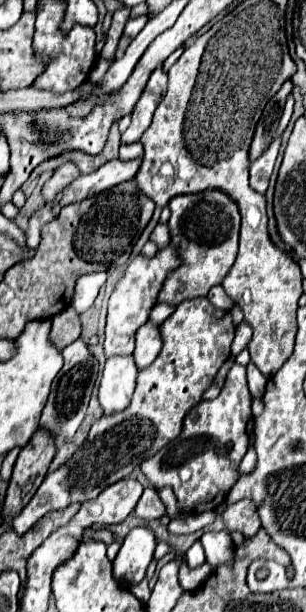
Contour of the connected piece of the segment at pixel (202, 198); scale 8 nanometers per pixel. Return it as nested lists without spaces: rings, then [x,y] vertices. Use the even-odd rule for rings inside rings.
[[[206,189],[202,193],[176,195],[168,203],[172,215],[170,227],[170,247],[174,245],[180,265],[172,269],[158,293],[158,303],[178,305],[184,299],[206,297],[210,287],[220,285],[238,251],[240,233],[240,211],[238,203],[222,189]]]

